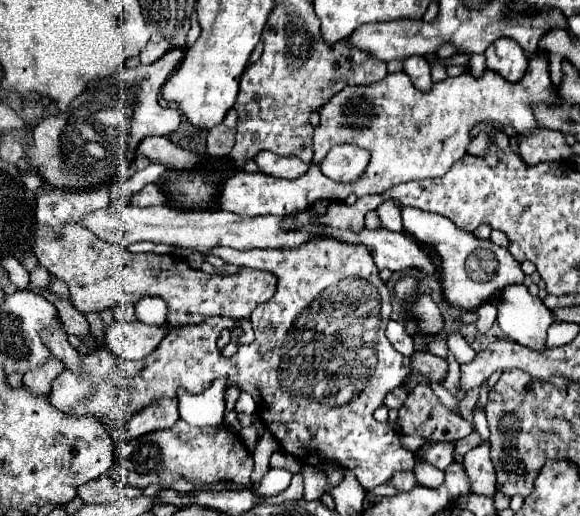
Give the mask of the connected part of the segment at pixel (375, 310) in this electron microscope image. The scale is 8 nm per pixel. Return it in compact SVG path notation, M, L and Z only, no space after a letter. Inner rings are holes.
M315 238L293 250L259 248L243 252L217 246L209 254L215 254L235 266L269 270L277 276L279 282L273 298L251 312L255 342L241 346L231 358L223 356L217 348L218 334L223 329L230 330L238 325L231 318L214 316L195 326L169 330L157 350L137 362L123 360L111 354L111 350L99 348L81 356L79 372L65 370L53 380L49 396L51 404L75 416L93 414L105 428L115 430L127 426L133 412L147 406L151 400L163 396L173 398L179 386L197 394L203 392L209 382L227 378L231 380L231 386L239 386L255 398L261 422L279 440L283 452L295 456L299 462L307 462L309 458L333 460L349 468L365 490L385 484L397 470L411 470L415 466L415 454L403 446L403 434L393 430L389 422L377 422L373 418L373 412L383 406L385 396L407 378L411 360L399 354L385 336L385 326L391 314L391 292L379 278L379 270L373 264L369 250L365 246L335 242L331 238Z

